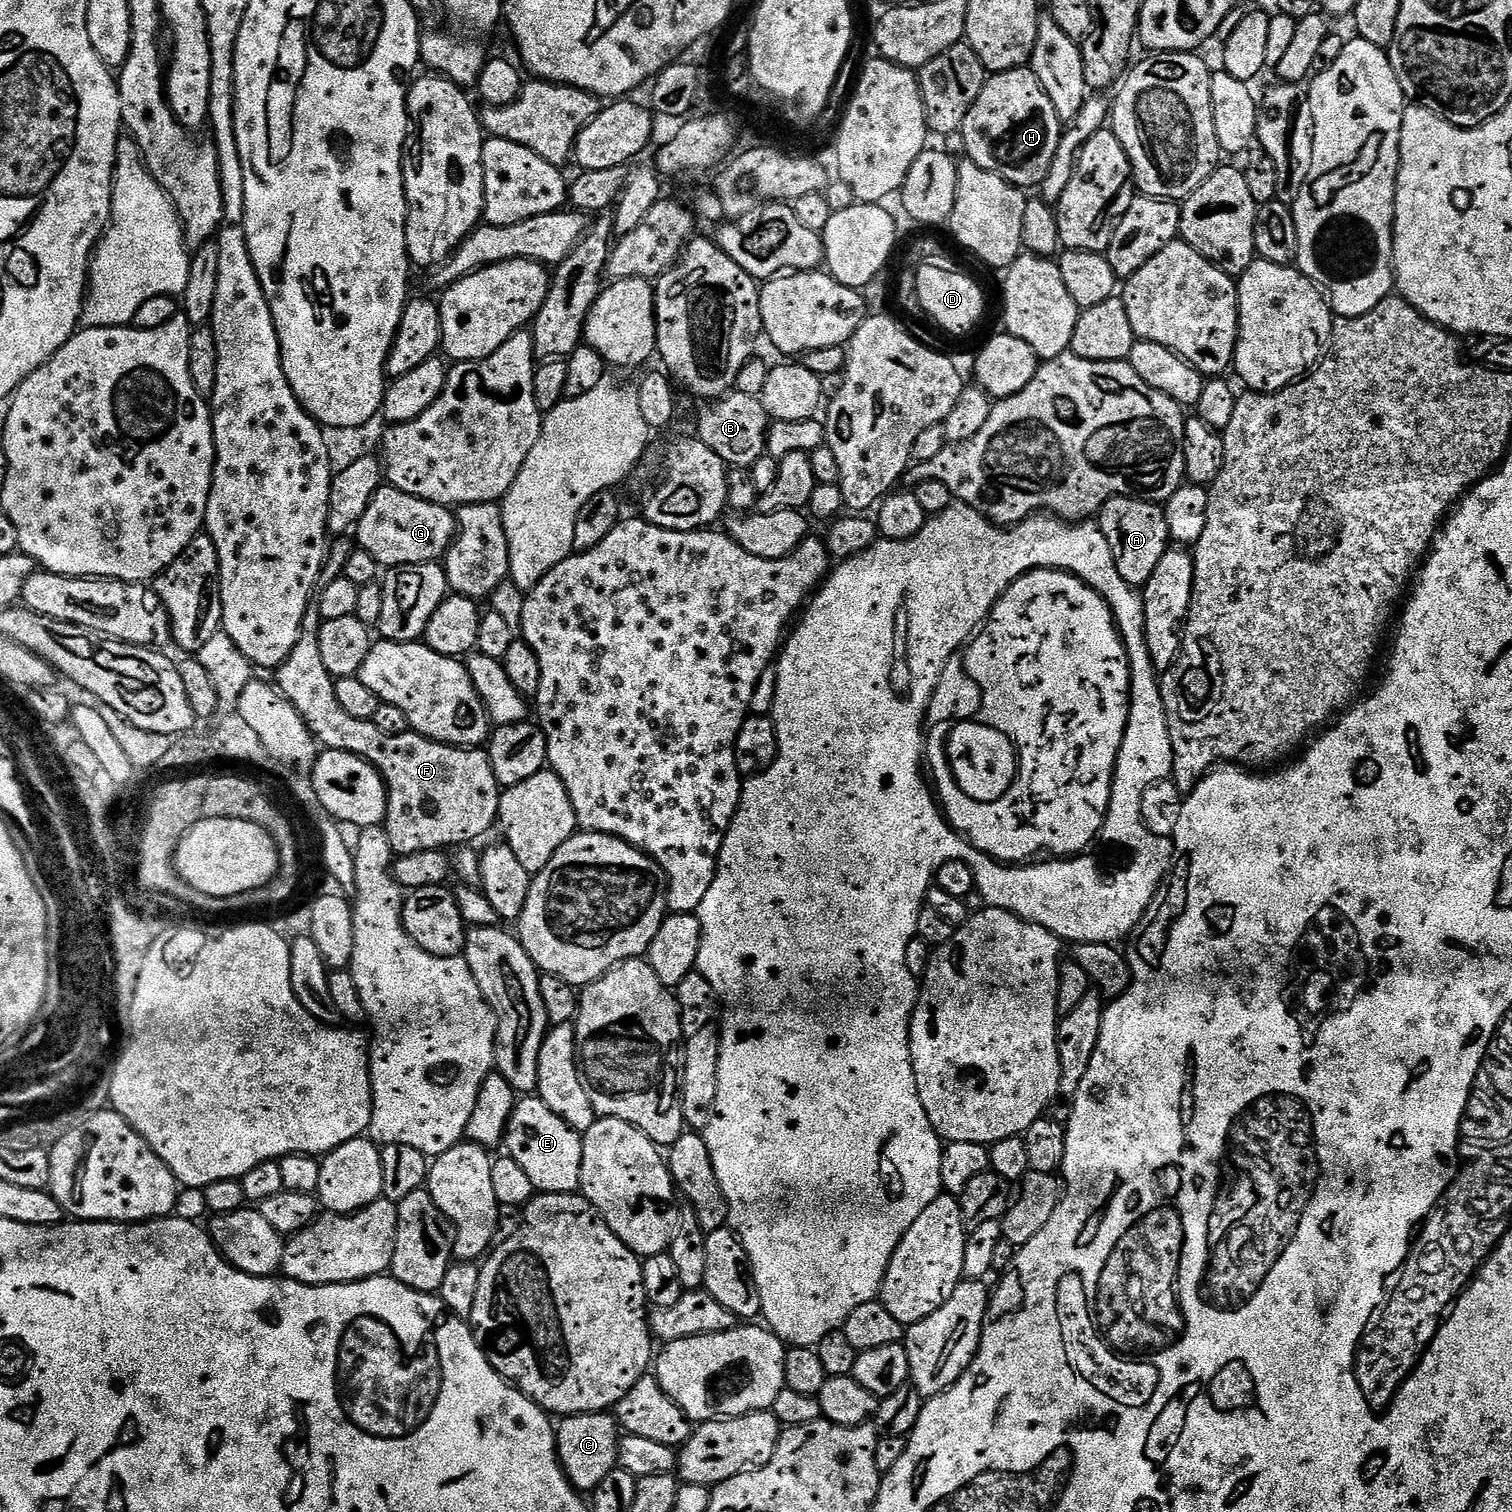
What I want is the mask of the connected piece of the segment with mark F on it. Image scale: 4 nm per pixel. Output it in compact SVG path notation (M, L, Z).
M309 610L304 615L304 630L300 634L298 646L294 648L286 663L281 664L275 673L275 683L279 692L297 708L301 718L308 724L309 730L325 749L333 748L360 756L375 766L388 786L388 813L384 816L382 827L390 838L390 846L397 857L406 854L418 854L422 850L452 850L457 846L471 845L471 840L484 836L497 823L500 815L502 789L494 774L487 751L483 747L458 748L455 744L440 744L436 740L427 740L419 732L406 734L386 734L378 730L372 720L354 718L346 714L342 702L338 702L336 680L326 670L322 662L320 645L320 626L322 617L319 611Z

